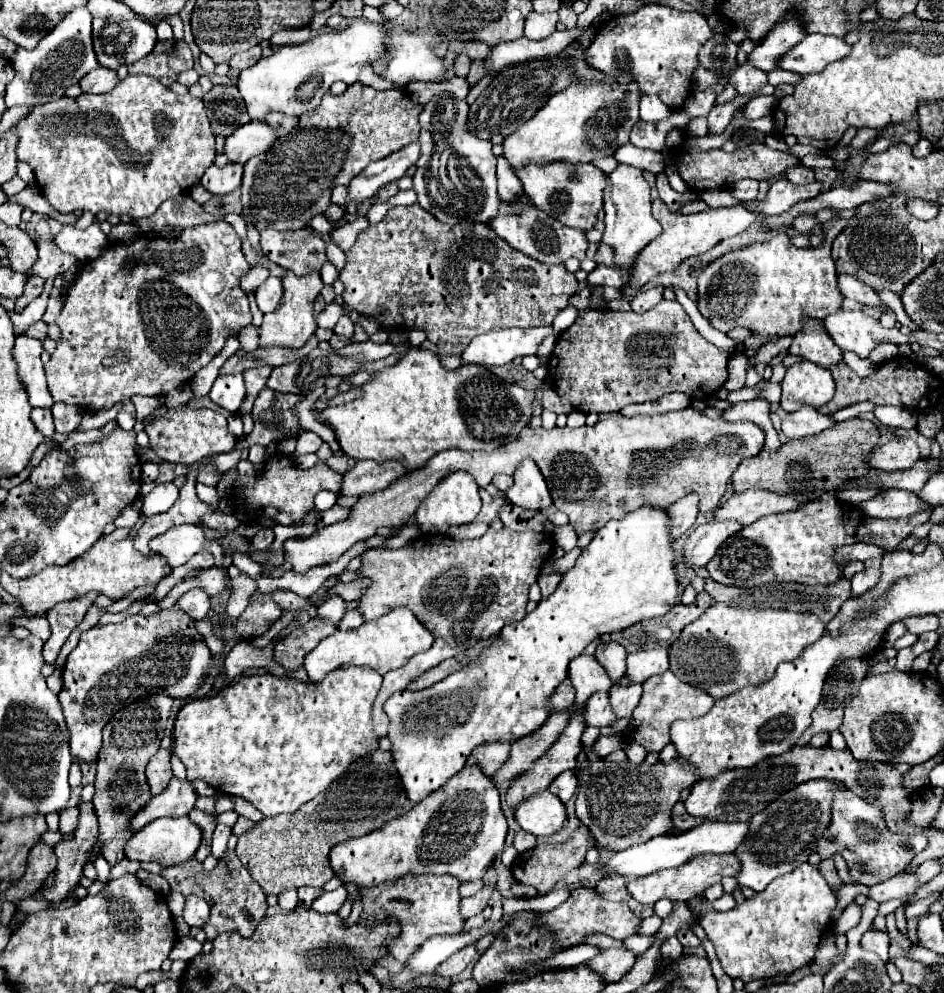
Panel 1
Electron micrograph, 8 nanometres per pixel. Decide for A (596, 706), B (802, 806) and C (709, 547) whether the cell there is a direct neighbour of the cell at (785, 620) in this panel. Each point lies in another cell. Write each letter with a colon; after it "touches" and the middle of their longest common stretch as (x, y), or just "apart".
A: apart
B: apart
C: apart

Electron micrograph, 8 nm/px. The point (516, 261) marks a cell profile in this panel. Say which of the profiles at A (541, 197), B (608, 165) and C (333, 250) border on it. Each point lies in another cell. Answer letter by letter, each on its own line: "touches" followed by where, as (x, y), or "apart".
A: apart
B: apart
C: touches (344, 261)

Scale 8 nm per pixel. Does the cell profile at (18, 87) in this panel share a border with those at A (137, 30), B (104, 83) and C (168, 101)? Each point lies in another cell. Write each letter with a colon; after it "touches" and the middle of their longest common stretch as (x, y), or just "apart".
A: touches (92, 42)
B: touches (87, 73)
C: touches (49, 101)

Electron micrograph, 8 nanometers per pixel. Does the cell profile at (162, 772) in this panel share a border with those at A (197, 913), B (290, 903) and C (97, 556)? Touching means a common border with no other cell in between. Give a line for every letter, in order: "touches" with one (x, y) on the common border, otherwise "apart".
A: apart
B: apart
C: apart

